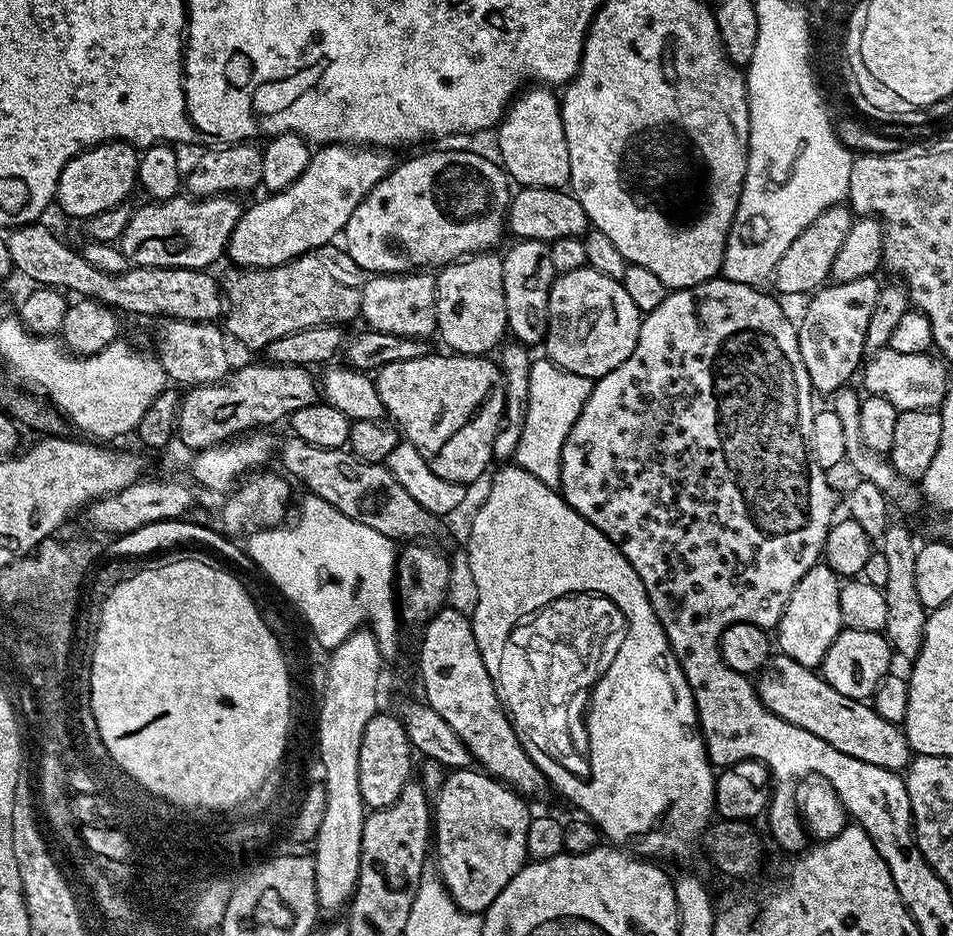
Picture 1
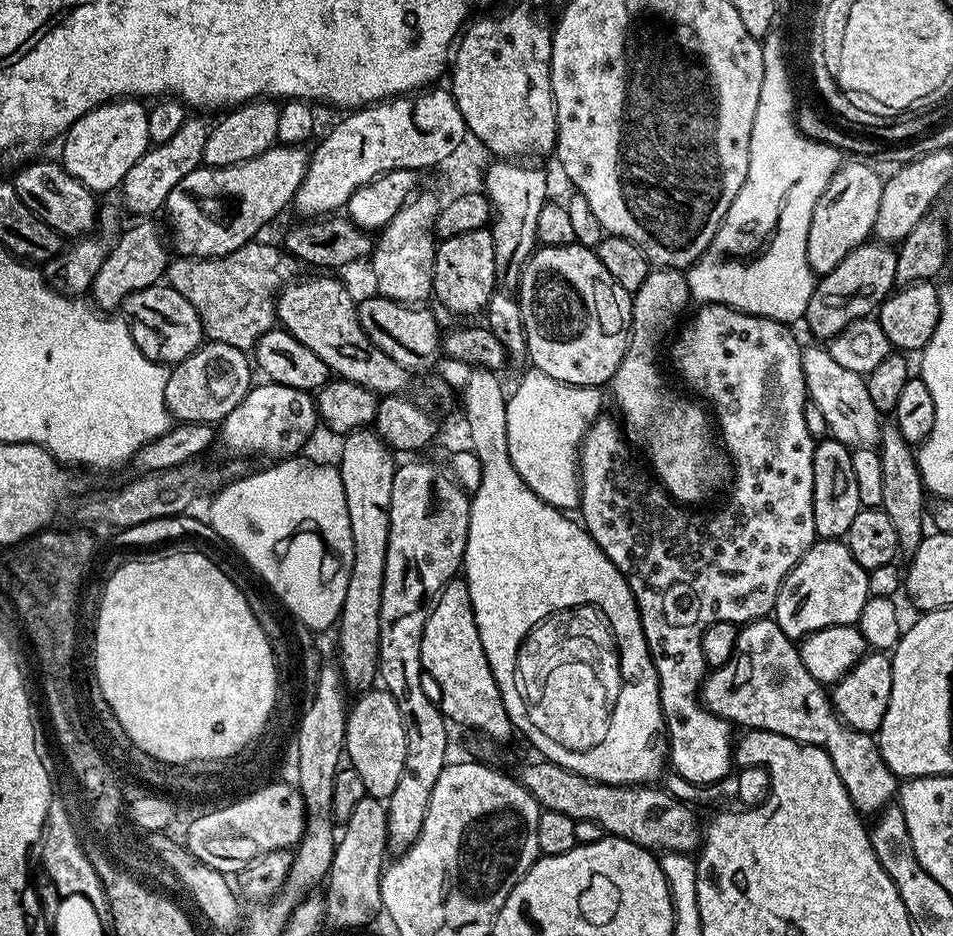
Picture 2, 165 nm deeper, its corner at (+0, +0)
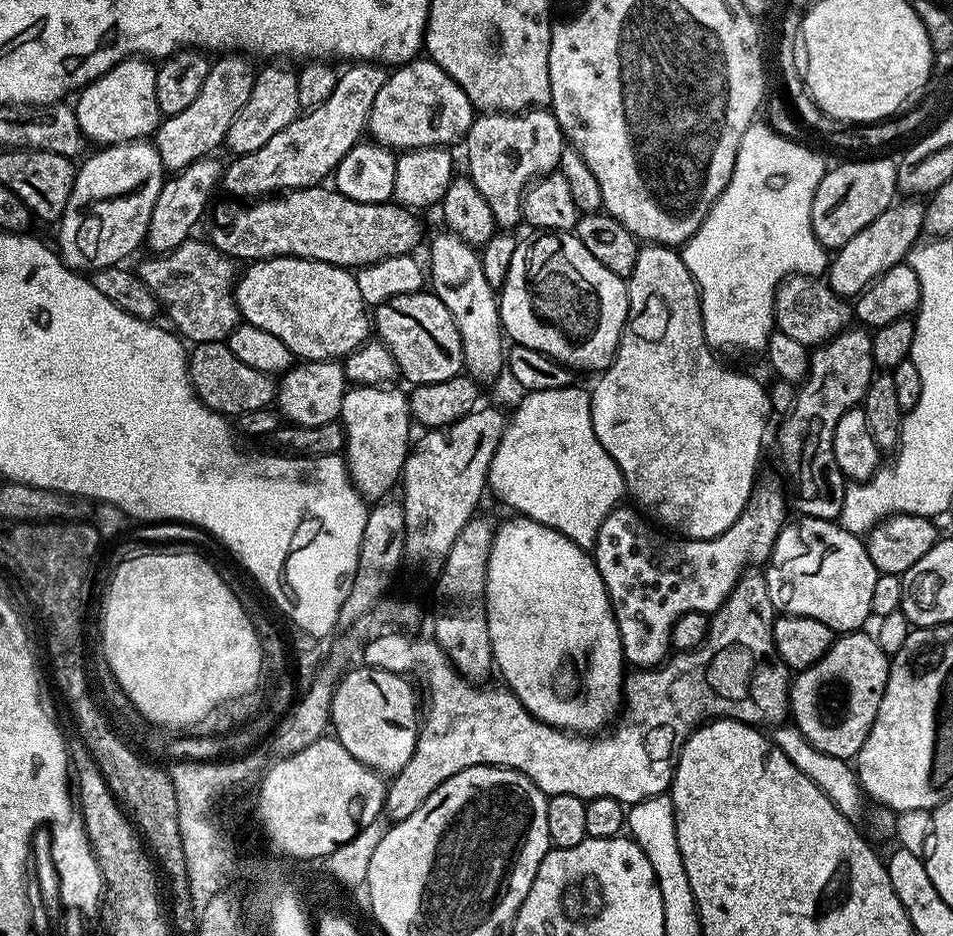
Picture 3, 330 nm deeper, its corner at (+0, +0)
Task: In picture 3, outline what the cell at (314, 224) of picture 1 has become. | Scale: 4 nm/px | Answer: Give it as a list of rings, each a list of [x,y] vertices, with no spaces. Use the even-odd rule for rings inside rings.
[[[417,58],[399,65],[389,75],[388,81],[378,90],[374,106],[370,110],[367,131],[371,139],[393,150],[410,148],[442,148],[452,146],[455,140],[463,141],[474,119],[470,98],[438,66],[427,58]]]

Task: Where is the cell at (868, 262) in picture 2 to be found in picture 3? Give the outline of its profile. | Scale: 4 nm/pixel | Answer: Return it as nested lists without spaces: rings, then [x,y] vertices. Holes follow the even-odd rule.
[[[916,198],[902,200],[893,202],[882,214],[878,214],[866,230],[858,230],[846,246],[835,249],[826,269],[826,283],[836,291],[836,295],[855,298],[882,273],[890,270],[890,266],[905,263],[908,253],[916,247],[924,232],[924,204]]]

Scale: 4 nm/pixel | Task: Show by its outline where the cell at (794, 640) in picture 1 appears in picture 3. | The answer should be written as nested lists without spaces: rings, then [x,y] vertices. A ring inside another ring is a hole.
[[[801,515],[799,519],[792,518],[785,523],[766,561],[764,581],[770,602],[776,607],[777,613],[818,618],[818,622],[826,622],[826,626],[840,634],[863,629],[864,623],[872,616],[870,598],[878,575],[874,562],[870,562],[867,543],[857,533],[847,532],[839,522],[806,515]]]

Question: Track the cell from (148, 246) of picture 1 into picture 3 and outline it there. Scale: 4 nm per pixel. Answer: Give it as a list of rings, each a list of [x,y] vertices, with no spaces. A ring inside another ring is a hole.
[[[356,62],[345,68],[348,69],[337,75],[334,94],[330,94],[330,98],[326,98],[322,106],[297,116],[294,122],[290,122],[290,126],[286,126],[286,130],[278,130],[278,134],[274,134],[274,138],[270,138],[270,142],[266,142],[262,150],[254,150],[245,156],[236,156],[233,164],[223,169],[222,188],[232,196],[264,198],[269,194],[283,194],[297,188],[311,188],[327,181],[324,179],[327,176],[329,179],[335,173],[338,162],[342,162],[342,158],[350,154],[354,145],[361,143],[363,136],[360,135],[365,135],[374,98],[378,98],[378,90],[382,90],[389,77],[389,73],[376,62]]]

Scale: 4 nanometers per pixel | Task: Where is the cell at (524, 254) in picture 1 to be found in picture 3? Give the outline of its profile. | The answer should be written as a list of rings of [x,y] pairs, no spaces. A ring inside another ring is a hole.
[[[547,107],[527,112],[486,112],[473,119],[466,137],[467,175],[486,198],[496,219],[497,229],[512,230],[524,214],[524,194],[537,178],[557,171],[566,147],[558,118]]]

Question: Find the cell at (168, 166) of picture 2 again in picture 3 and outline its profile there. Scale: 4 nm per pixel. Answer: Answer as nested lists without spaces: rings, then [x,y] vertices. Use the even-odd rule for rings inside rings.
[[[224,54],[213,59],[208,65],[206,82],[202,82],[202,90],[198,90],[198,98],[194,98],[194,102],[190,102],[182,114],[161,119],[160,127],[154,133],[154,143],[169,173],[178,173],[194,162],[211,157],[215,153],[212,151],[224,144],[230,122],[234,122],[238,110],[246,106],[250,90],[254,90],[258,68],[251,62],[244,54]]]

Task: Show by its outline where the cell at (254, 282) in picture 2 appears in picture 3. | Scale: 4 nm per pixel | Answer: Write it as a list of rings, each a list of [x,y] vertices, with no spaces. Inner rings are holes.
[[[196,239],[184,240],[173,252],[156,254],[151,257],[153,260],[142,261],[140,268],[138,267],[138,274],[142,282],[146,282],[146,286],[155,294],[162,312],[172,319],[171,327],[185,341],[193,345],[224,342],[242,320],[234,291],[238,279],[238,264],[225,252],[218,251],[207,239]]]

